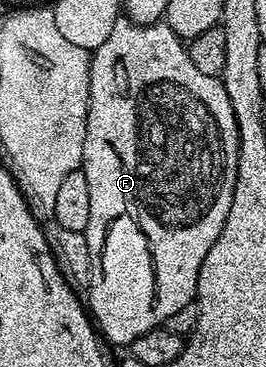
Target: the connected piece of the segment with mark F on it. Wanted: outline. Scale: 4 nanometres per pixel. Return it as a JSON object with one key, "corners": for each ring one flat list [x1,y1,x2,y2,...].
{"corners":[[120,18,120,21,113,23,109,27,106,34,106,42,102,42,102,46,98,46,91,53,92,65,90,66,90,86,88,87,88,117,86,118,86,138,84,139,84,162,82,171,86,174,86,182,90,189,90,222,83,232,86,238,86,246,90,246,90,266,92,273,90,274,90,282,86,295,86,308,90,313,91,319,94,321,95,327,98,329,99,335,105,341,109,340,112,344,124,344,131,346,134,338,138,338,138,334,146,334,146,330,154,330,163,326,170,314,175,314,182,306,186,306,194,300,196,294,196,283,198,282,198,270,202,270,202,258,206,258,206,250,210,250,210,246,214,246,214,238,218,238,218,234,222,234,222,226,226,222,226,214,230,214,230,198,234,198,234,182,236,181,236,167,238,166,238,126,234,118,234,110,230,106,230,98,226,98,226,90,224,89,223,79,219,76,211,76,210,74,201,74,194,62,190,62,190,54,186,47,185,41,174,34,174,30,170,30,170,26,163,22,154,24,136,24,133,20]]}

